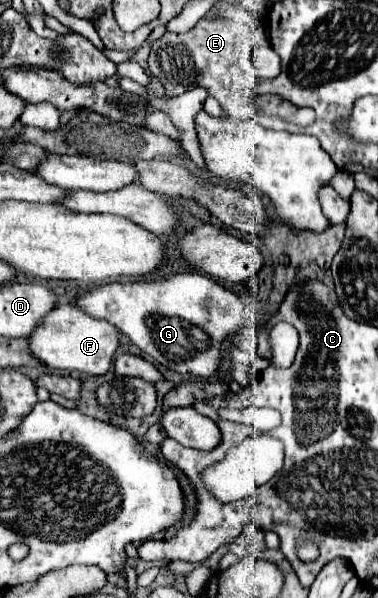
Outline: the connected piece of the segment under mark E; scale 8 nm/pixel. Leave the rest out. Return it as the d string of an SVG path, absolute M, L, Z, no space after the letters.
M200 19L188 33L170 33L152 45L152 55L148 57L150 71L166 89L168 97L182 95L194 87L204 87L214 99L220 101L226 115L230 117L252 117L252 97L258 85L256 69L252 65L252 39L240 33L234 21Z

